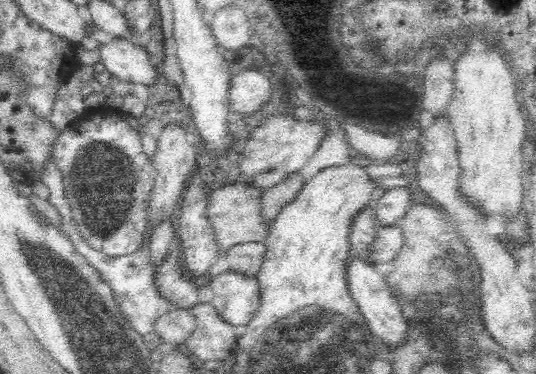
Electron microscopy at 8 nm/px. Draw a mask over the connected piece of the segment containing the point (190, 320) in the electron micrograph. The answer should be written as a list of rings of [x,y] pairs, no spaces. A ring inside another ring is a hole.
[[[173,308],[156,319],[153,326],[165,350],[183,348],[185,340],[196,328],[194,315],[189,309]]]

